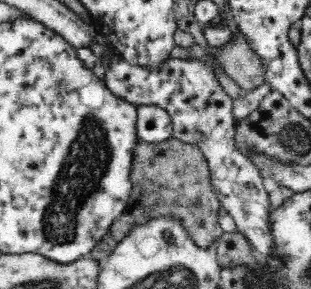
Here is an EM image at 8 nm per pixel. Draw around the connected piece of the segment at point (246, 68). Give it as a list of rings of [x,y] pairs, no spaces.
[[[239,33],[235,36],[235,42],[221,49],[211,48],[211,51],[217,56],[224,72],[235,80],[242,90],[265,85],[266,75],[262,63],[247,47],[247,42]]]

